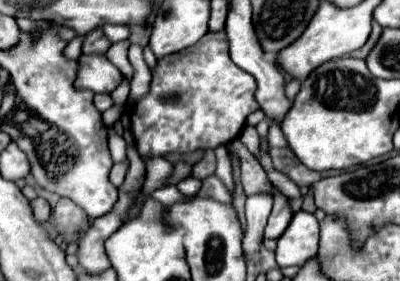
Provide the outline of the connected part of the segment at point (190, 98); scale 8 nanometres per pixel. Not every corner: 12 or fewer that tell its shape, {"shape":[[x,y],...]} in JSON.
{"shape":[[225,30],[157,60],[141,156],[217,148],[259,108]]}

